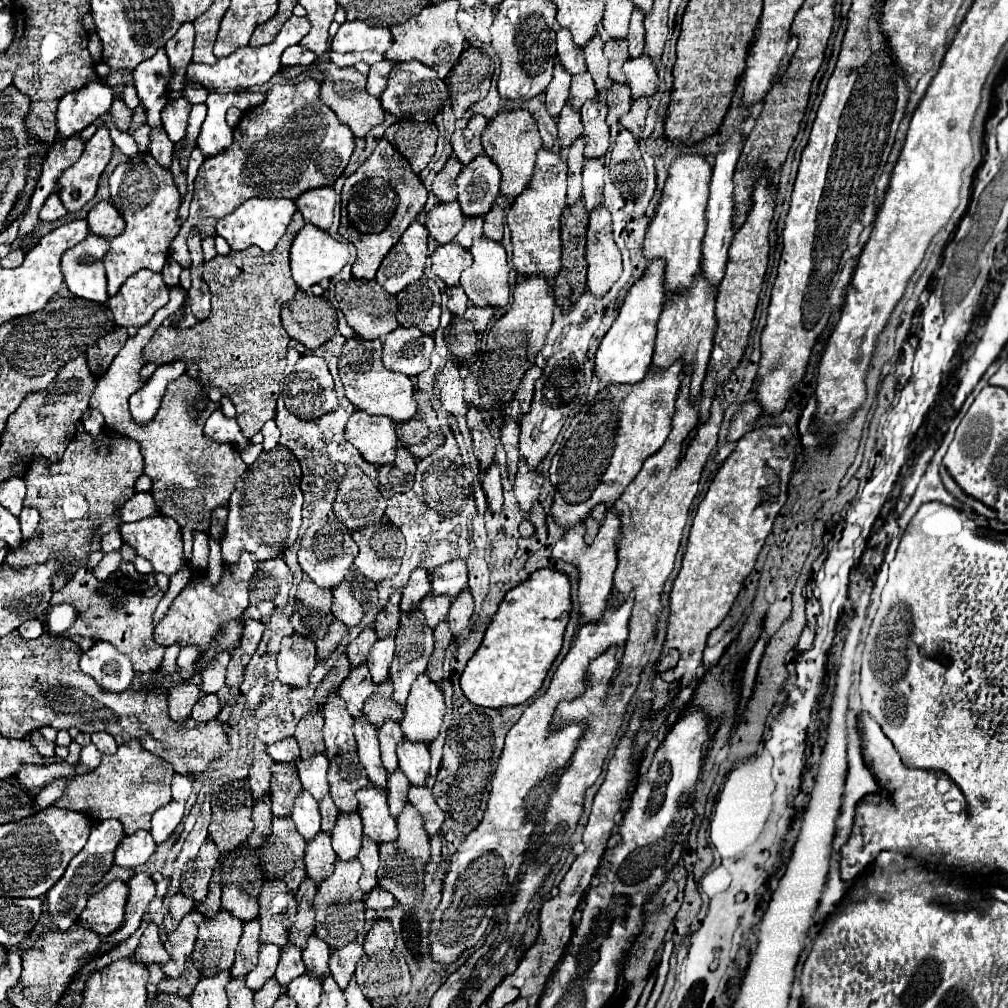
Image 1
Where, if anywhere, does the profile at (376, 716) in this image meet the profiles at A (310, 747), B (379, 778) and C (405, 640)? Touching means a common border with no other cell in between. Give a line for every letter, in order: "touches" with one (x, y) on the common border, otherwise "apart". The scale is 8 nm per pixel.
A: apart
B: touches (370, 721)
C: touches (392, 693)

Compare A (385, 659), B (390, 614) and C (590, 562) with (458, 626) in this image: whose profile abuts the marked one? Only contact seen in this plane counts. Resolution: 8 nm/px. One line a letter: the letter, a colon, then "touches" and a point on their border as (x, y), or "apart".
A: apart
B: apart
C: apart

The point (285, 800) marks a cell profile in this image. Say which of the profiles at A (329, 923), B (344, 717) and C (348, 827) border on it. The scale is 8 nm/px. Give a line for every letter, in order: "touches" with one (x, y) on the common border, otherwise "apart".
A: apart
B: apart
C: apart

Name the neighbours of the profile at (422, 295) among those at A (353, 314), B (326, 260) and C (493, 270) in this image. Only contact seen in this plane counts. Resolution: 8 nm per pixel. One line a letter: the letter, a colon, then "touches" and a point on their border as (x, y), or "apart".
A: touches (396, 310)
B: apart
C: apart

